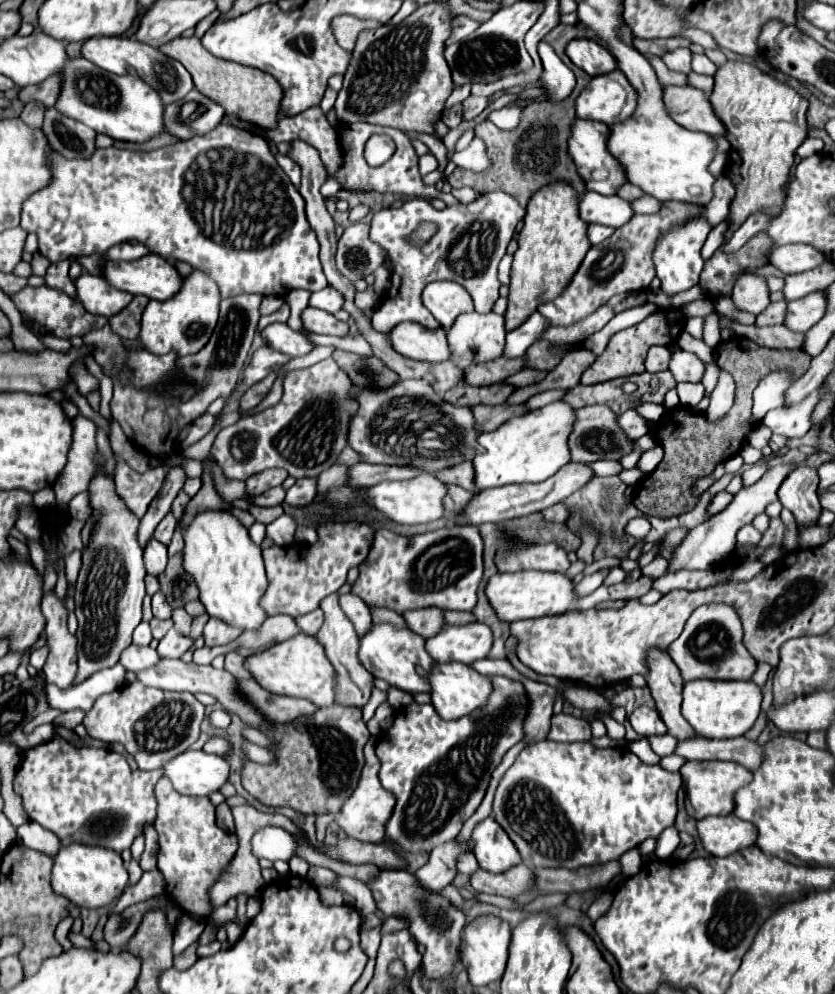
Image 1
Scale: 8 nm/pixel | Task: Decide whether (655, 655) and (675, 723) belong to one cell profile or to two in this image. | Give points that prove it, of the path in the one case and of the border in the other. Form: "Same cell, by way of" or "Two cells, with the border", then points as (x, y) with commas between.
Same cell, by way of (667, 688)

